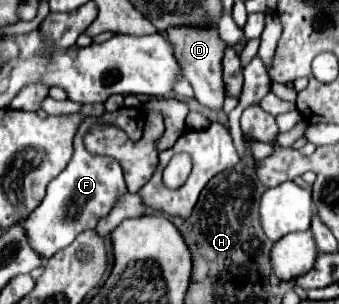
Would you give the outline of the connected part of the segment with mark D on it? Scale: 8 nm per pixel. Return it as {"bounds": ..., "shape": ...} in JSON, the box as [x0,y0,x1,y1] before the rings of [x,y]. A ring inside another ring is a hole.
{"bounds":[167,26,227,110],"shape":[[[177,26],[167,30],[169,40],[175,44],[175,52],[179,54],[181,68],[185,70],[185,78],[191,82],[195,90],[195,98],[201,106],[209,110],[223,110],[223,100],[227,96],[223,88],[223,50],[225,42],[219,38],[215,26]]]}

